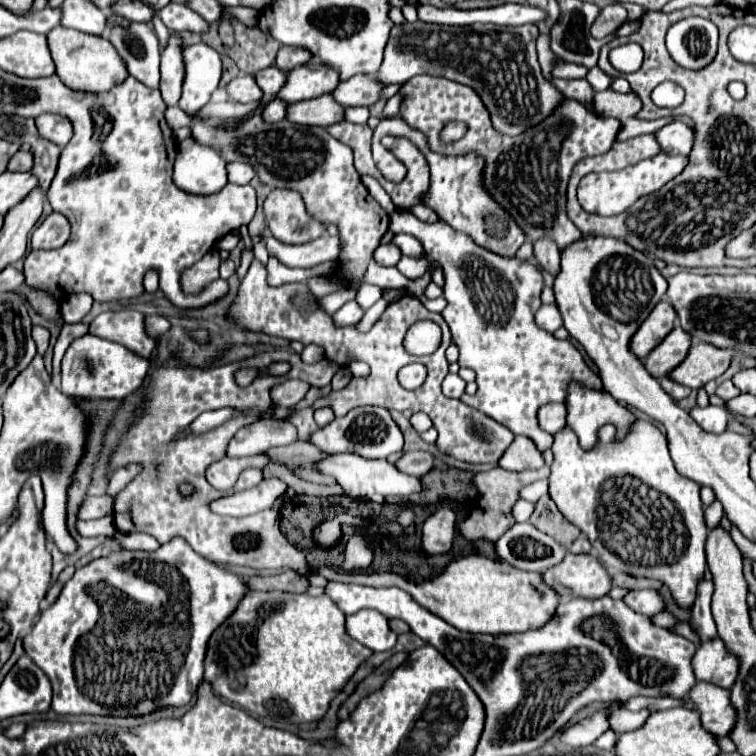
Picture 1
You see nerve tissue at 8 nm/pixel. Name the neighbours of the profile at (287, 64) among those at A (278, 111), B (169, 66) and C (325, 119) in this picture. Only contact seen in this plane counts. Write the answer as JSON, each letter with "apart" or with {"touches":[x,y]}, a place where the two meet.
{"A":"apart","B":"apart","C":"apart"}

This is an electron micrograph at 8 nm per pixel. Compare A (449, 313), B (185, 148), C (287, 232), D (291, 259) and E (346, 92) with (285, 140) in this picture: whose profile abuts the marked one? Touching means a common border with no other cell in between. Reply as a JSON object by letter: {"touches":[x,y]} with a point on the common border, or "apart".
{"A":{"touches":[388,222]},"B":{"touches":[212,147]},"C":{"touches":[303,202]},"D":{"touches":[342,246]},"E":"apart"}

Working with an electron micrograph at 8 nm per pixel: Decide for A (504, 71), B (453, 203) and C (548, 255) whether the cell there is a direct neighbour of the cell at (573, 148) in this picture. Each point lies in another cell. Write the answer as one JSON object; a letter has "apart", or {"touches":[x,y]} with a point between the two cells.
{"A":{"touches":[483,102]},"B":{"touches":[486,186]},"C":{"touches":[551,238]}}

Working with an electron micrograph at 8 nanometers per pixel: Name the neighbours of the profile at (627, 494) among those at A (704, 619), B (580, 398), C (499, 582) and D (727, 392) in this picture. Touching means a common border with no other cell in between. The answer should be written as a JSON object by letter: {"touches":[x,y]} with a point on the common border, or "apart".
{"A":{"touches":[696,592]},"B":{"touches":[579,441]},"C":"apart","D":"apart"}

